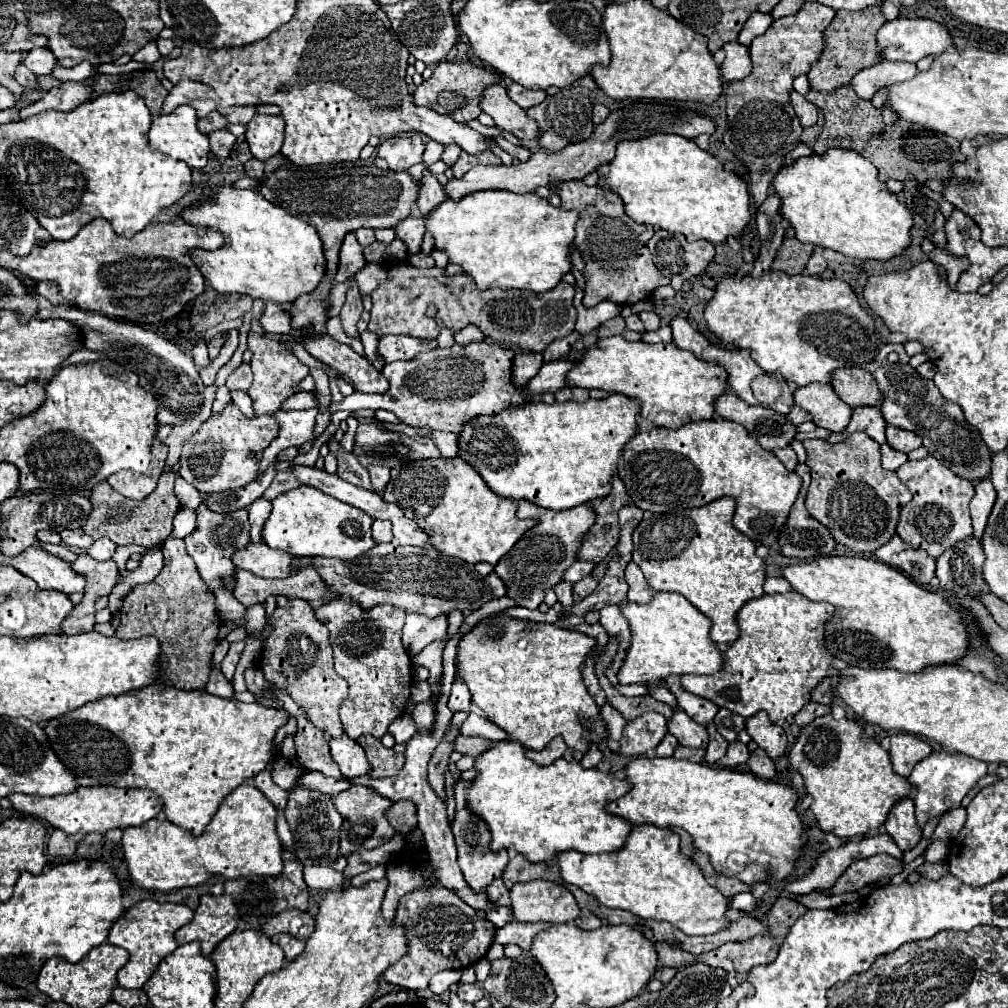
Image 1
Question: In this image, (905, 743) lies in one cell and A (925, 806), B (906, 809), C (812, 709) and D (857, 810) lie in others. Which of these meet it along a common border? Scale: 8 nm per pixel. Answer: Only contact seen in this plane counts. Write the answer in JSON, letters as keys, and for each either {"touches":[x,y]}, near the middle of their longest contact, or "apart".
{"A":{"touches":[919,761]},"B":"apart","C":"apart","D":{"touches":[893,767]}}

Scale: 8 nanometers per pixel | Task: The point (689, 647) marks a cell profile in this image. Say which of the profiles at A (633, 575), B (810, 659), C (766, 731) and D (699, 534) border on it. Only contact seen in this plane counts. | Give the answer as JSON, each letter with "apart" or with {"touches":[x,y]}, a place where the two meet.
{"A":{"touches":[642,604]},"B":{"touches":[710,674]},"C":"apart","D":{"touches":[697,610]}}

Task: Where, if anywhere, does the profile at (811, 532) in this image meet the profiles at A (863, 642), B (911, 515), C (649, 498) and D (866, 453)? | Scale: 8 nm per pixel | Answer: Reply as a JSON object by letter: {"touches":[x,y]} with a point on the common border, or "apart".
{"A":{"touches":[819,557]},"B":"apart","C":{"touches":[793,503]},"D":{"touches":[810,512]}}

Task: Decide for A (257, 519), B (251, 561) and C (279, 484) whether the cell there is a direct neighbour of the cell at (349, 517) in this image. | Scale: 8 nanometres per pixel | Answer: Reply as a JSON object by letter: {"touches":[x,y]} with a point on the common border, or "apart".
{"A":{"touches":[265,521]},"B":{"touches":[279,549]},"C":{"touches":[286,492]}}

